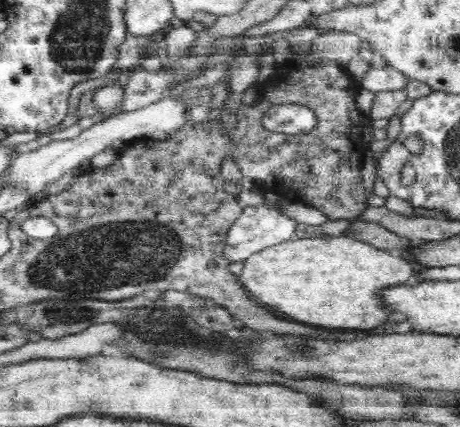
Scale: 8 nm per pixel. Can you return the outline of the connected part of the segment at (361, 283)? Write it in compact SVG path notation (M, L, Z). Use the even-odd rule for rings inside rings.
M348 235L338 237L323 236L315 238L295 238L285 240L254 253L245 261L245 267L241 270L239 281L246 293L259 299L259 305L275 307L281 313L293 317L299 323L309 325L321 325L321 327L333 327L333 329L359 329L359 327L373 327L383 325L389 321L389 315L381 311L381 303L377 307L377 299L373 297L377 285L399 285L413 281L415 270L411 263L398 256L398 253L385 252L376 249L368 243L357 241Z

